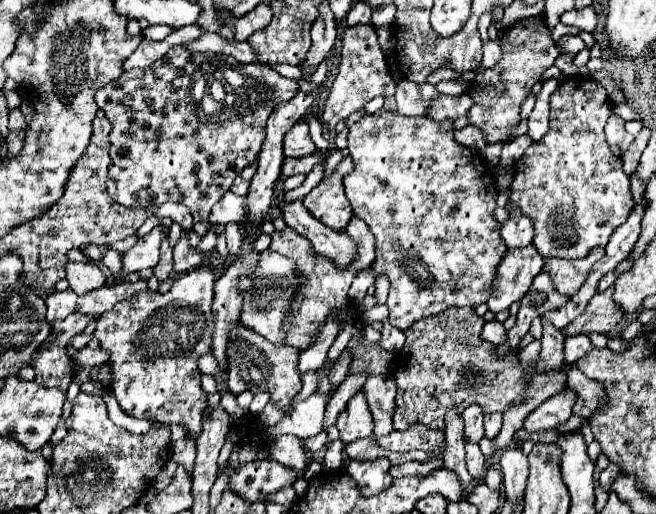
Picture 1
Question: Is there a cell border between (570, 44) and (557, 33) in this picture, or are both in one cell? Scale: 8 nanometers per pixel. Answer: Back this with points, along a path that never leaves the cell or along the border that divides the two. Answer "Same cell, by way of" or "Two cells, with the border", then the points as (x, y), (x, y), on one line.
Two cells, with the border (556, 43), (559, 42), (559, 40), (563, 36), (579, 35)

